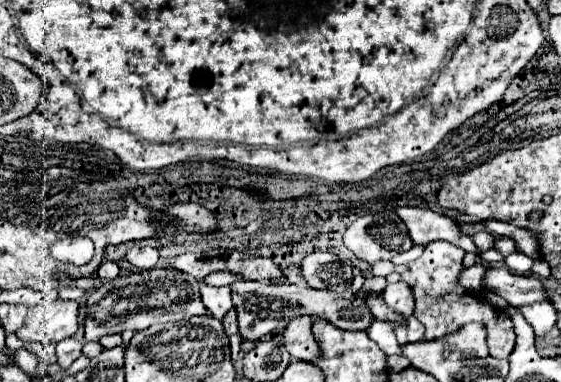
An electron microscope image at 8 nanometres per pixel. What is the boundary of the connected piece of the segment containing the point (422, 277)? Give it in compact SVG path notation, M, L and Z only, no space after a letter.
M433 241L425 247L425 253L411 263L405 265L393 265L391 261L381 261L371 267L373 275L387 275L397 271L405 283L409 283L413 295L415 295L415 317L425 325L425 339L437 339L441 335L457 331L457 327L469 323L469 321L481 321L485 323L485 329L489 329L489 353L497 359L509 357L515 347L515 333L513 323L503 309L493 309L489 305L479 303L475 297L467 295L459 283L457 277L463 271L463 255L465 251L453 243L447 241Z

